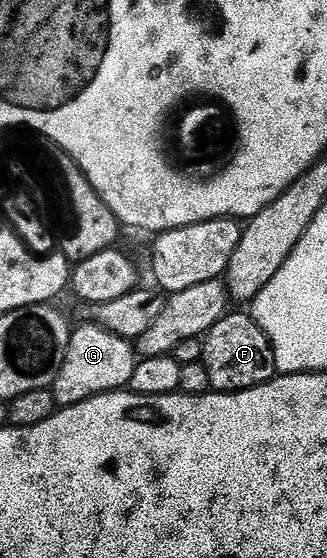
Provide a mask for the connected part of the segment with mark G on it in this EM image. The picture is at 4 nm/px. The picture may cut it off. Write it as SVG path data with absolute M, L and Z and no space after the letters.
M95 322L87 323L81 328L73 327L70 346L66 350L66 362L62 362L62 370L51 386L60 408L81 404L107 392L127 389L130 378L134 378L138 352L133 341L124 340Z

